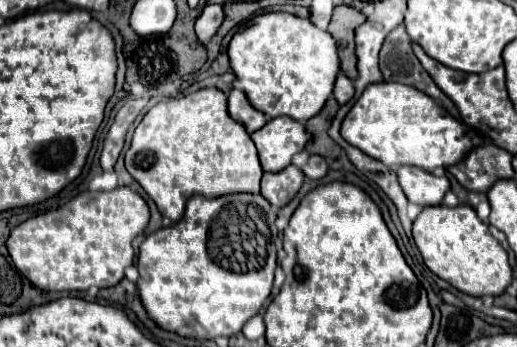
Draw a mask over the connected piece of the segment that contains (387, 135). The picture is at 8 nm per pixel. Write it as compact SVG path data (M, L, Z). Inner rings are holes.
M372 83L366 87L344 117L340 135L350 145L388 167L414 165L424 171L450 167L464 159L464 153L470 151L470 147L482 143L474 129L458 123L434 99L418 89L398 83Z

